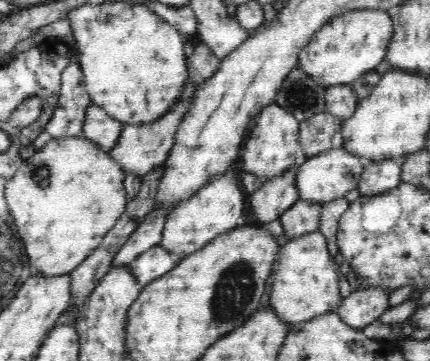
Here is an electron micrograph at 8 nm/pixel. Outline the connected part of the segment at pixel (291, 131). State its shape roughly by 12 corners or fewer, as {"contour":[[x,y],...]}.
{"contour":[[275,102],[244,144],[246,172],[270,180],[296,163],[299,120]]}

